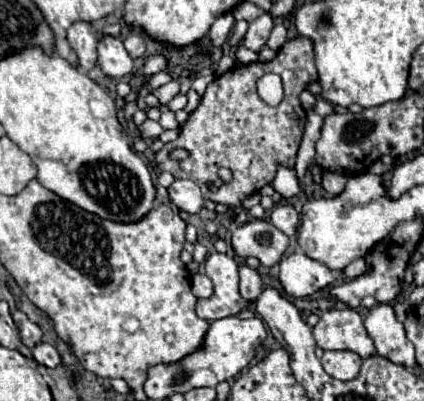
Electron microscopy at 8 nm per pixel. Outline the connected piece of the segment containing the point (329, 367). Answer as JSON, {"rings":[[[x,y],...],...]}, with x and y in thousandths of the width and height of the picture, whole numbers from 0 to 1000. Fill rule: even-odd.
{"rings":[[[767,875],[757,890],[757,910],[781,940],[800,950],[823,950],[847,935],[851,890],[833,875]]]}

